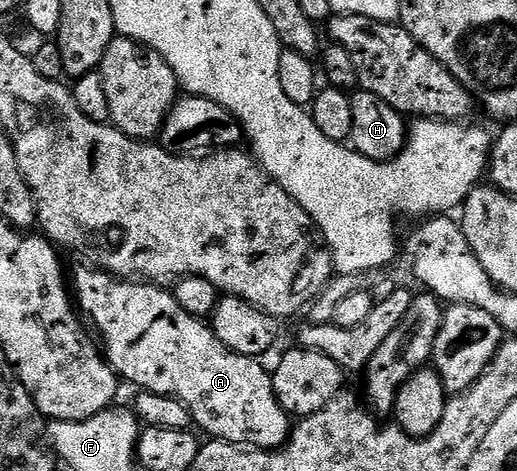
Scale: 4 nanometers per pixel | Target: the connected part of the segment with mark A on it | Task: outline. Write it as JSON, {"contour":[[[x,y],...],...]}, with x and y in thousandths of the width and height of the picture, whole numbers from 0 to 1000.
{"contour":[[[162,563],[170,567],[155,567],[147,575],[147,609],[143,601],[143,635],[151,645],[153,658],[178,675],[182,692],[193,701],[193,711],[201,718],[197,726],[197,745],[205,756],[211,775],[224,788],[226,798],[234,807],[251,811],[271,830],[288,830],[290,834],[306,834],[308,839],[327,839],[338,847],[350,847],[364,862],[364,873],[371,879],[373,900],[402,921],[418,936],[437,941],[462,941],[478,945],[489,953],[532,953],[547,949],[555,943],[561,921],[561,883],[557,875],[545,868],[545,860],[538,851],[538,843],[530,834],[530,817],[526,815],[526,798],[520,781],[511,781],[501,760],[484,754],[464,754],[456,745],[447,745],[441,735],[426,722],[410,703],[408,692],[397,679],[379,677],[368,665],[360,665],[360,656],[352,656],[352,648],[344,648],[338,624],[331,616],[319,614],[315,607],[304,605],[292,597],[234,597],[226,586],[199,573],[188,571],[178,563]]]}

